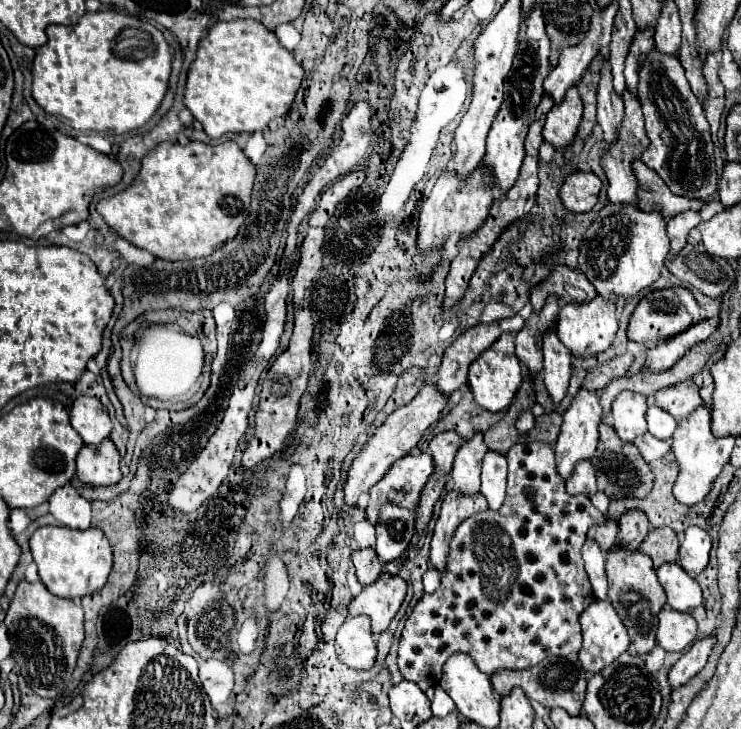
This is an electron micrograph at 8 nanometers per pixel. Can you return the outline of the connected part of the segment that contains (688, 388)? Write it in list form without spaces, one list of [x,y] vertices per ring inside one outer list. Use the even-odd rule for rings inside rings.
[[[691,379],[669,385],[657,393],[653,393],[653,403],[657,407],[665,409],[667,413],[671,413],[677,421],[685,419],[693,409],[703,405],[703,401],[699,397],[699,387]]]

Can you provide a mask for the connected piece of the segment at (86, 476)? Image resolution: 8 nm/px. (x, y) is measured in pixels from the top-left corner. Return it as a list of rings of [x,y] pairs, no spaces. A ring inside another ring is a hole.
[[[111,439],[97,447],[83,445],[77,455],[77,477],[89,485],[113,485],[121,479],[119,451]]]

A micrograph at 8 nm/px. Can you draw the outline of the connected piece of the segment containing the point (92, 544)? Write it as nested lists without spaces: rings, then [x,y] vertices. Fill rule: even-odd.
[[[45,525],[31,535],[29,547],[33,561],[39,567],[39,577],[43,585],[57,597],[75,599],[99,591],[105,585],[113,567],[111,545],[97,527],[81,531],[81,529]]]

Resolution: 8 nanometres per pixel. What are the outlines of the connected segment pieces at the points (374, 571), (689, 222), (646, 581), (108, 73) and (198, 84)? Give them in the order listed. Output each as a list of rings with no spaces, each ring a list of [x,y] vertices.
[[[355,549],[351,561],[357,569],[357,579],[361,585],[371,585],[381,575],[381,561],[373,549]]]
[[[685,211],[685,213],[679,213],[679,215],[675,215],[675,217],[669,219],[667,235],[669,235],[669,241],[671,241],[671,253],[677,253],[681,247],[685,247],[689,231],[699,221],[701,221],[699,211]]]
[[[613,547],[605,553],[605,573],[609,583],[609,601],[613,603],[615,611],[619,613],[623,625],[629,629],[631,643],[635,645],[637,653],[647,653],[655,647],[655,627],[657,627],[657,613],[665,605],[665,591],[661,589],[651,559],[641,551],[629,551],[625,547]]]
[[[117,11],[85,13],[77,25],[49,25],[47,43],[33,59],[31,93],[39,107],[77,131],[121,135],[147,123],[159,109],[171,75],[163,33]]]
[[[233,19],[233,21],[219,21],[215,23],[207,37],[199,41],[197,47],[197,57],[189,67],[187,73],[187,85],[185,85],[185,95],[183,103],[185,107],[193,113],[195,121],[203,125],[203,131],[211,137],[217,139],[225,133],[255,133],[267,129],[269,121],[275,117],[287,115],[297,89],[303,79],[303,69],[297,63],[297,59],[277,41],[275,33],[265,29],[261,23],[253,19]]]

